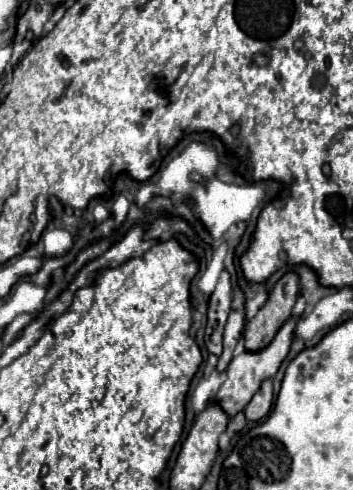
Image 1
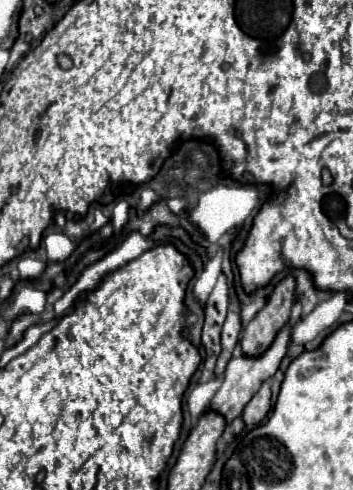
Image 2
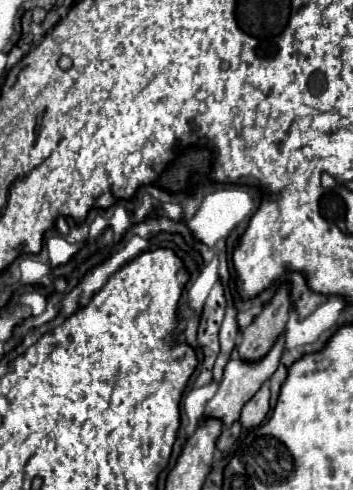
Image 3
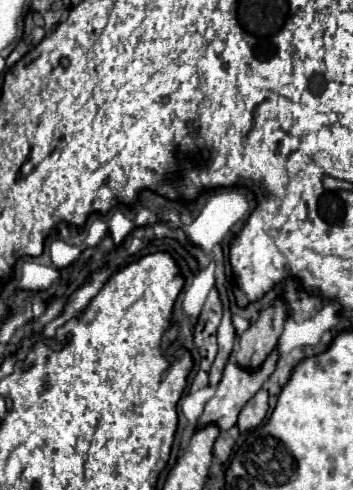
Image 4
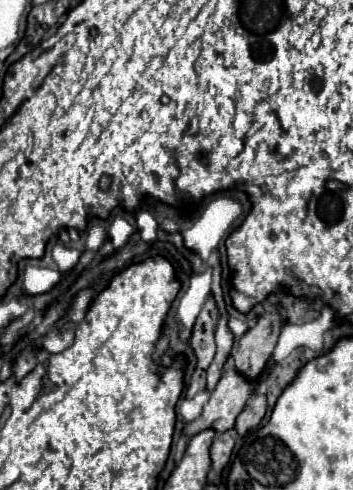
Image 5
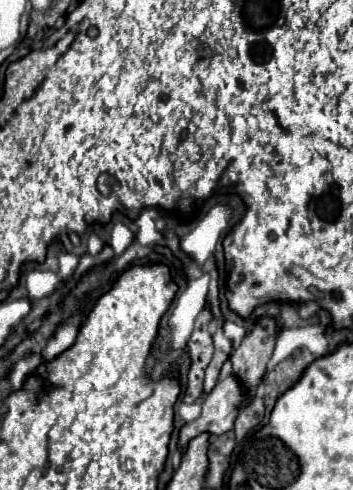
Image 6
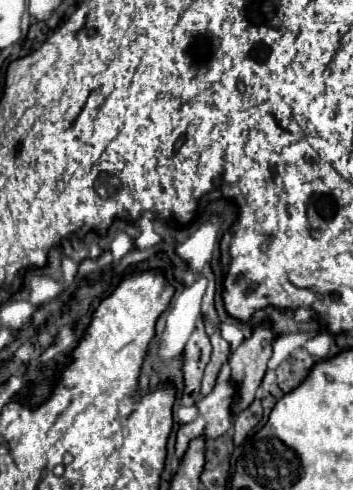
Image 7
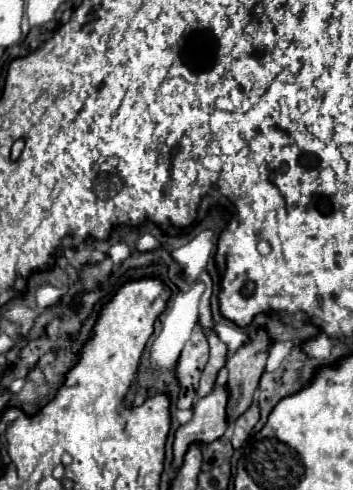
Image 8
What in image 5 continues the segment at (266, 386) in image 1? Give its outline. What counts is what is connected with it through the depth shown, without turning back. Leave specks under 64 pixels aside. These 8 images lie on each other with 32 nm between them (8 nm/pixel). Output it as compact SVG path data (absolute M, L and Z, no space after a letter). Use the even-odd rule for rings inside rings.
M256 392L244 406L244 410L236 418L236 430L240 436L244 436L248 430L256 428L262 418L266 416L266 394Z

